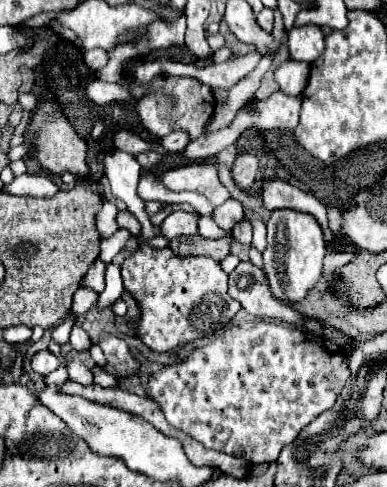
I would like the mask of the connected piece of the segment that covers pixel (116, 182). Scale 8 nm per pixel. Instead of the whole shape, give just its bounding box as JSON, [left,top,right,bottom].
[105,150,159,238]

